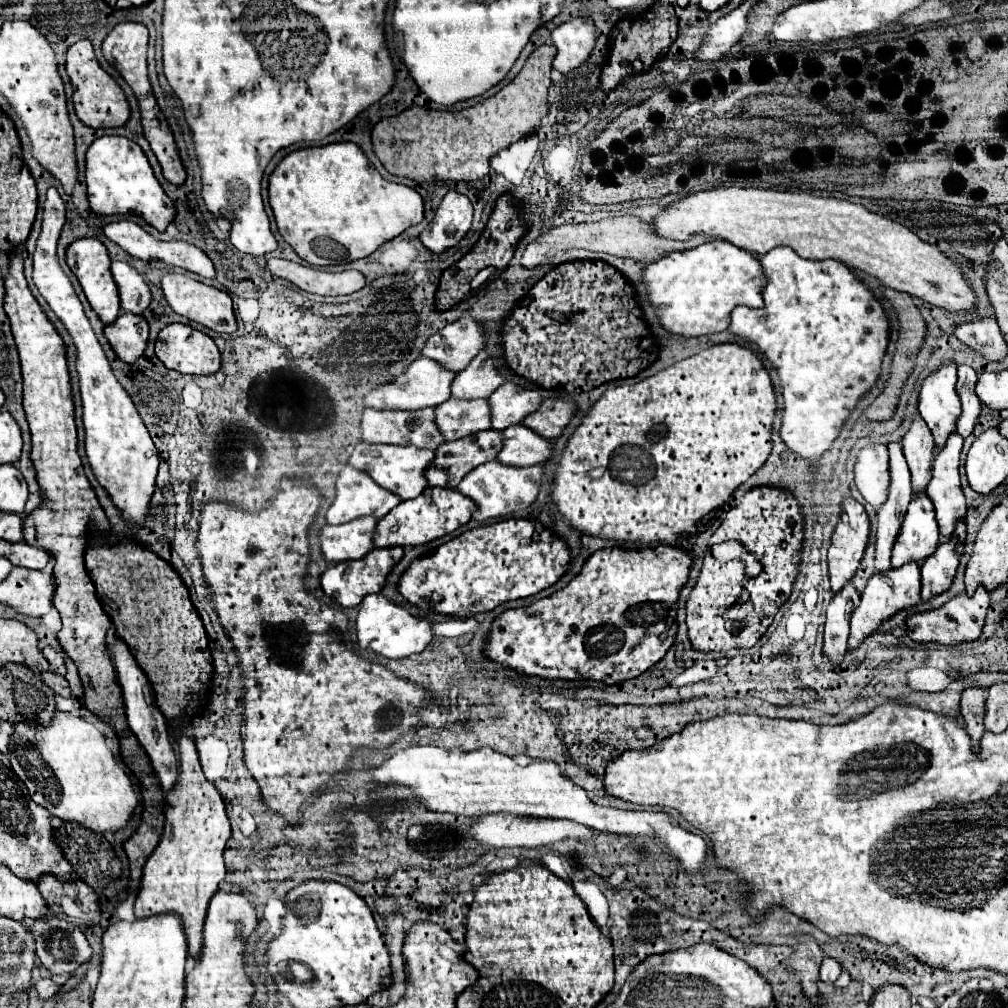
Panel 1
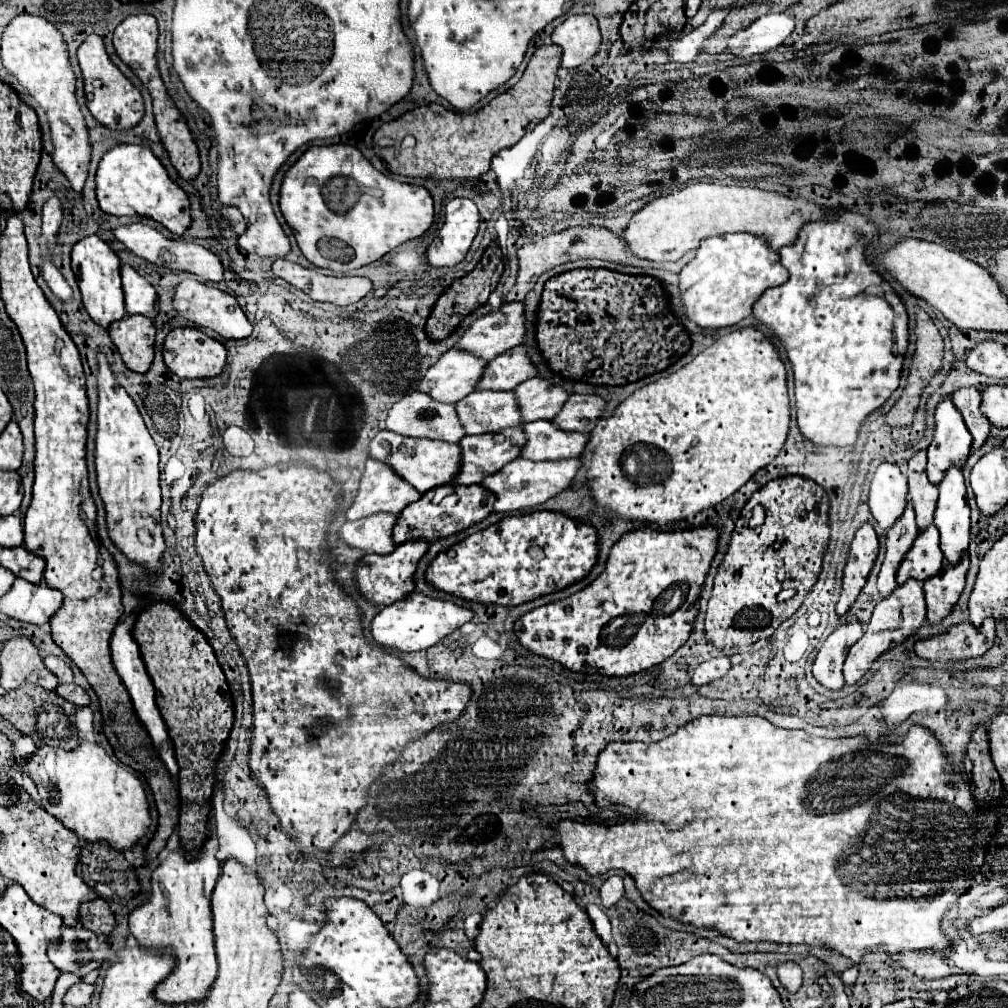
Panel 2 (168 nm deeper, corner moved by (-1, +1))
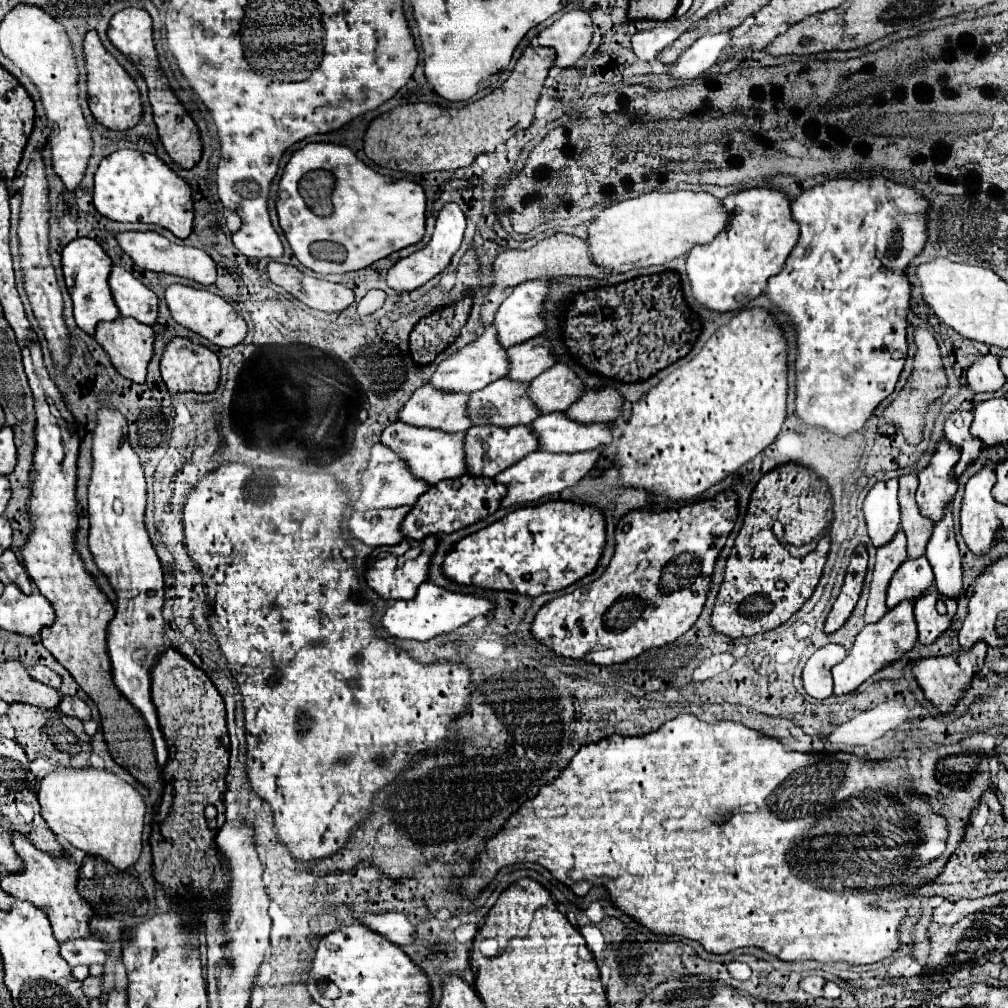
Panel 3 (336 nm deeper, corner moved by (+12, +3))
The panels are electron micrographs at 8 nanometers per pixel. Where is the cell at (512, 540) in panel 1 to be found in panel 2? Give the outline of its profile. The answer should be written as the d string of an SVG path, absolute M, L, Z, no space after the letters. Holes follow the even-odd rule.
M535 511L519 517L505 517L499 523L469 535L465 541L449 547L447 551L439 553L437 559L427 569L427 581L433 587L447 591L455 597L465 601L479 601L479 603L495 603L495 605L521 605L533 601L541 595L549 595L561 591L577 581L581 581L597 563L599 545L597 545L597 531L591 523L575 521L563 513L553 511Z

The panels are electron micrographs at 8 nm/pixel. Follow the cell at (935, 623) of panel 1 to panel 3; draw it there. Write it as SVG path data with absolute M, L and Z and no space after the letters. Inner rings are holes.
M978 641L978 643L972 645L972 649L968 649L968 651L960 649L956 655L922 657L922 659L912 661L912 673L918 679L926 699L930 699L942 713L950 711L956 705L962 691L968 687L970 679L980 671L980 667L984 663L984 657L986 657L986 649L988 649L988 645L984 641Z

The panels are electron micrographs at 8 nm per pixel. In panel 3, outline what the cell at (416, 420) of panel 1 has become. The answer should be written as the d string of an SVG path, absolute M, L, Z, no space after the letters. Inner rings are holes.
M422 385L402 405L402 409L398 413L398 421L414 425L414 427L440 429L444 433L460 433L460 431L466 431L468 427L472 427L468 417L464 417L466 401L468 401L468 395L464 395L464 393L440 393L438 389L432 389L432 385Z

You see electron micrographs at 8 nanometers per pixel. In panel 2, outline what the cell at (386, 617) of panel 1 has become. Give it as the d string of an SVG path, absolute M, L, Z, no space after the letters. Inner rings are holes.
M411 593L407 599L395 601L393 605L383 607L375 615L375 619L371 623L371 635L383 647L391 647L391 649L399 649L399 651L421 651L421 649L427 649L427 647L435 645L437 641L441 641L443 637L453 633L457 627L469 623L473 619L473 615L475 613L471 609L459 607L451 601L433 599L423 593Z

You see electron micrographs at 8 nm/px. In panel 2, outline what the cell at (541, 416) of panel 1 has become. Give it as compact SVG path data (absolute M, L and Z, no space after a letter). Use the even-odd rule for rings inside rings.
M571 395L553 423L565 431L591 433L597 421L603 417L603 409L605 399L599 395Z

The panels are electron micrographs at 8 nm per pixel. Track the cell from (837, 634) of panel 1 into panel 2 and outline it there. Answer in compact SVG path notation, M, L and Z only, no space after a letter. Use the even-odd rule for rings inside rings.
M851 621L851 623L843 623L835 629L835 633L831 633L825 641L825 645L821 647L821 651L817 653L817 659L813 663L813 677L827 689L831 691L839 691L845 683L843 683L843 673L841 667L845 663L845 655L849 653L849 647L853 647L853 643L857 643L857 639L861 639L863 629L859 621Z

